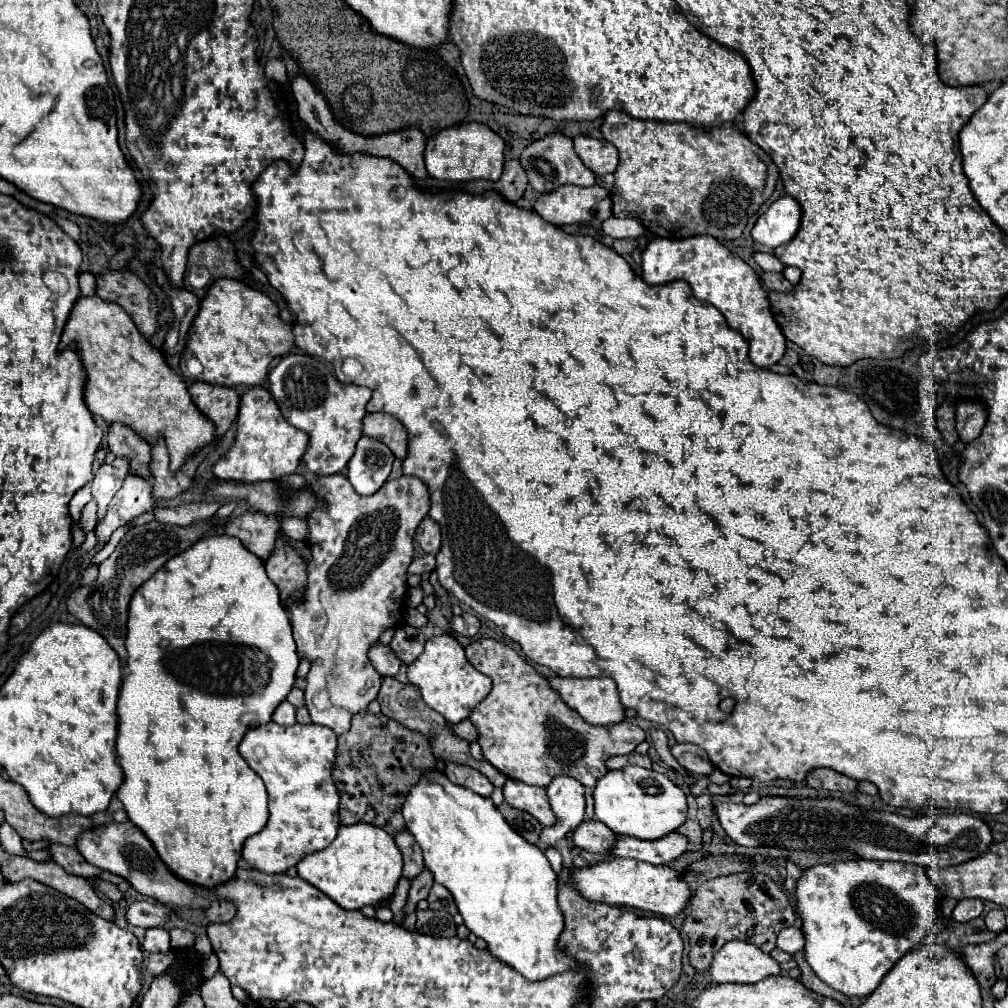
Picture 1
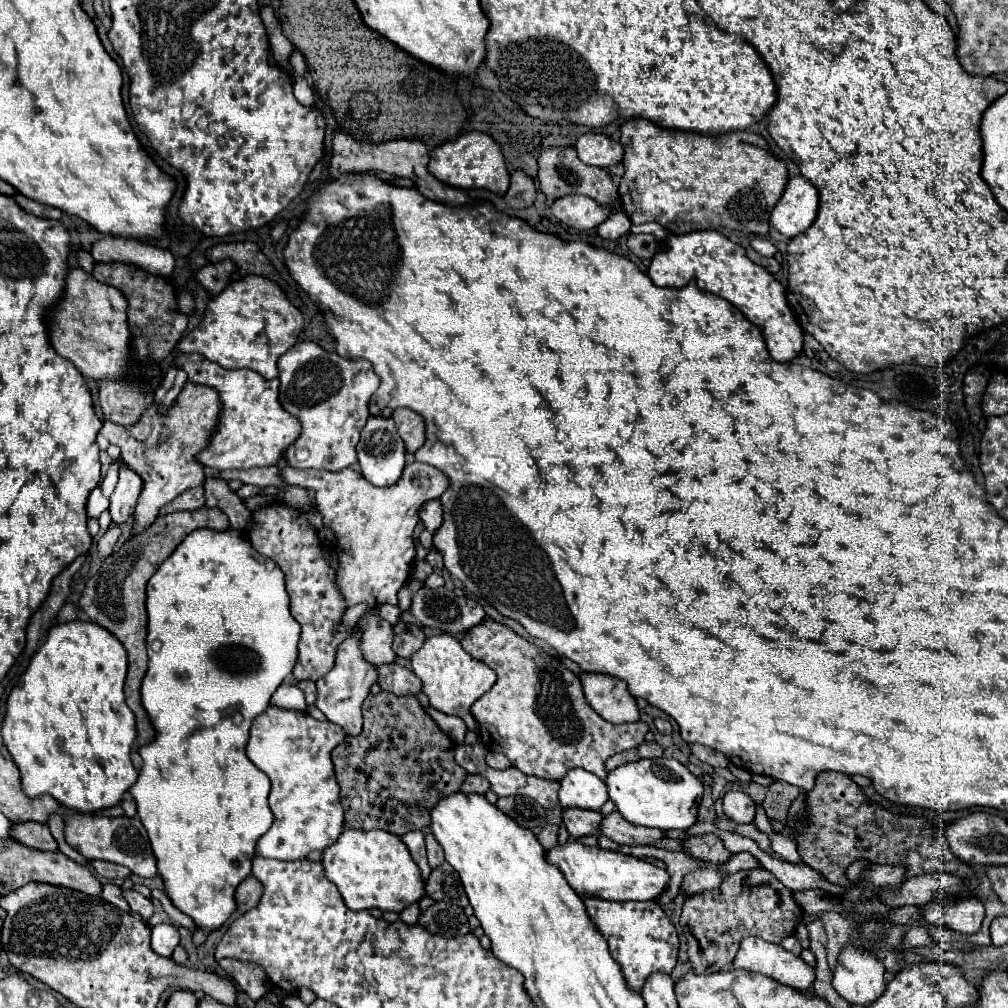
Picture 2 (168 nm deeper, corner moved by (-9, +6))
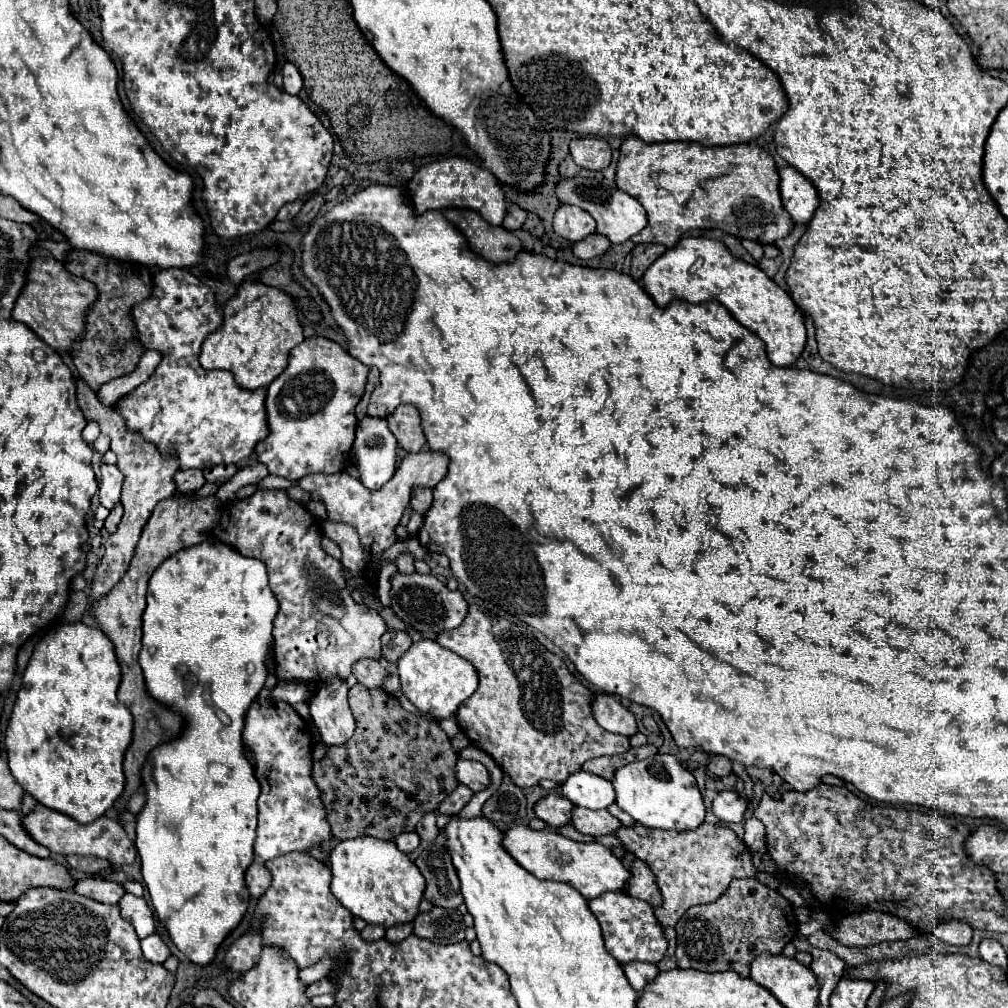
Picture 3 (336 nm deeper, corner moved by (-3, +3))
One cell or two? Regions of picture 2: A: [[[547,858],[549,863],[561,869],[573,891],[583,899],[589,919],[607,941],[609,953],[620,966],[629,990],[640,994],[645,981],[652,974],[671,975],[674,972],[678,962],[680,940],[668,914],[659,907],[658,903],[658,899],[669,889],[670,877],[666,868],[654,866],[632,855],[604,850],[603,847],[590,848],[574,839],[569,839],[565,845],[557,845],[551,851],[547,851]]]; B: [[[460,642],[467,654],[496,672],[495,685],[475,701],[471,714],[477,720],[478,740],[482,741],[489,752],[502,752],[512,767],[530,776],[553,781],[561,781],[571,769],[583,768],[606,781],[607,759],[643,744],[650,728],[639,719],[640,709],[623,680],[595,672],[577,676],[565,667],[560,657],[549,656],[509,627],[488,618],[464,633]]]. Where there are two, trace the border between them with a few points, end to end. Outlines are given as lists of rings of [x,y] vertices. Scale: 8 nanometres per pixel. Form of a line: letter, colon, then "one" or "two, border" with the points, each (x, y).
A: two, border (583, 899), (596, 896), (602, 899), (621, 902), (629, 900), (657, 901)
B: two, border (578, 676), (584, 698), (602, 717), (613, 723), (639, 720)

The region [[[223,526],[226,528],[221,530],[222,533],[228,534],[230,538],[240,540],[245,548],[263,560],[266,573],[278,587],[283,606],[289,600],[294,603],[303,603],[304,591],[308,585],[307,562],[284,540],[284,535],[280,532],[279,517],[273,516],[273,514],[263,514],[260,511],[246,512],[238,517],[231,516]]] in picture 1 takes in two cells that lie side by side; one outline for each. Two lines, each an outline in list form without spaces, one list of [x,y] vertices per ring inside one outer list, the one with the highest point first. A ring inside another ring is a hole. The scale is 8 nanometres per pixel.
[[[260,511],[246,512],[238,517],[231,516],[221,532],[228,537],[238,539],[252,554],[267,559],[275,545],[277,533],[280,532],[280,519],[273,514],[263,514]]]
[[[277,533],[272,553],[263,562],[270,580],[278,587],[281,604],[285,606],[289,600],[303,603],[308,585],[307,562],[284,540],[283,533]]]

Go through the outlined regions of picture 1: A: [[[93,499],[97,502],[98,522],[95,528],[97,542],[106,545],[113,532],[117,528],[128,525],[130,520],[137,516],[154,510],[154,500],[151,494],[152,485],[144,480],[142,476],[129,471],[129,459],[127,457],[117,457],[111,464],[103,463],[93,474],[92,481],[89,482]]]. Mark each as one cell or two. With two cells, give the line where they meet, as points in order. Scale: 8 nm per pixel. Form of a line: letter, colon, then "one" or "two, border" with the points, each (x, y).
A: two, border (130, 472), (125, 476), (121, 486), (111, 497), (106, 513), (98, 523)

